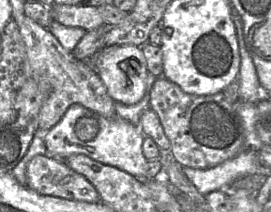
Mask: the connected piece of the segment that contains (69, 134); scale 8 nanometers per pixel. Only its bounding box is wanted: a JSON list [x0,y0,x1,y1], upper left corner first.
[43,104,148,180]

